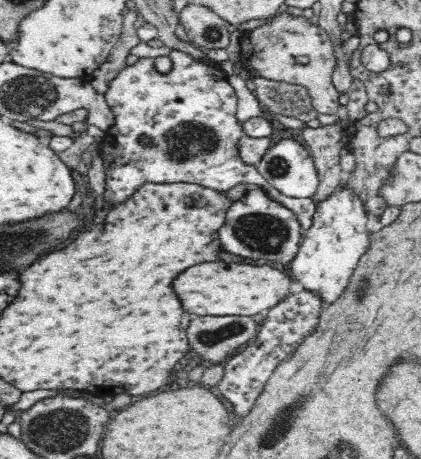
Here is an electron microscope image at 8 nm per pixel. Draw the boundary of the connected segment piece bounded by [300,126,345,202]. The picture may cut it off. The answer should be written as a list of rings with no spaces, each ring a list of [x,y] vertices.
[[[306,127],[300,134],[302,142],[310,150],[319,174],[319,187],[314,202],[326,198],[336,186],[343,181],[345,173],[340,169],[340,152],[342,152],[342,134],[340,128]]]

